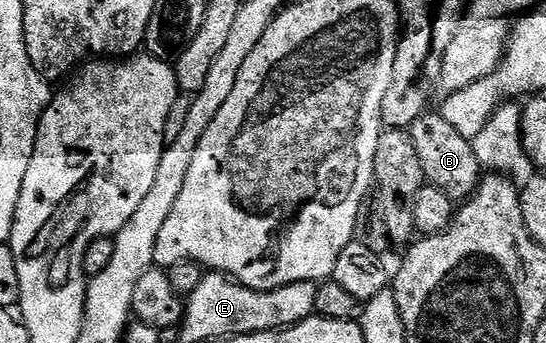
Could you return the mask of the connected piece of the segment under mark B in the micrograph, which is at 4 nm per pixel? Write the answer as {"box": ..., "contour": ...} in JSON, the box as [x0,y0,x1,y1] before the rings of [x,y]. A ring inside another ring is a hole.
{"box":[409,111,481,203],"contour":[[[428,111],[418,117],[411,124],[409,132],[413,147],[417,150],[417,159],[421,159],[424,178],[445,191],[445,195],[449,195],[456,203],[462,203],[473,196],[481,180],[481,168],[468,137],[461,135],[461,131],[456,131],[439,111]]]}

